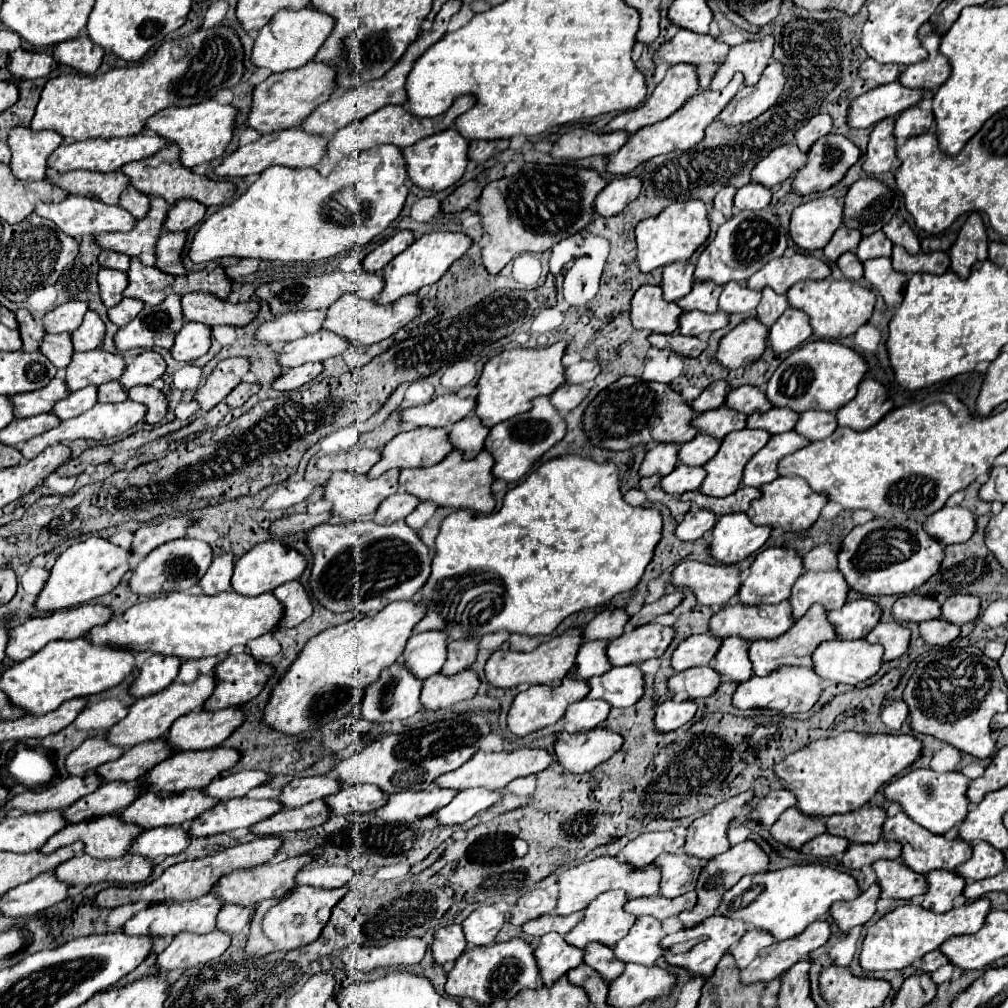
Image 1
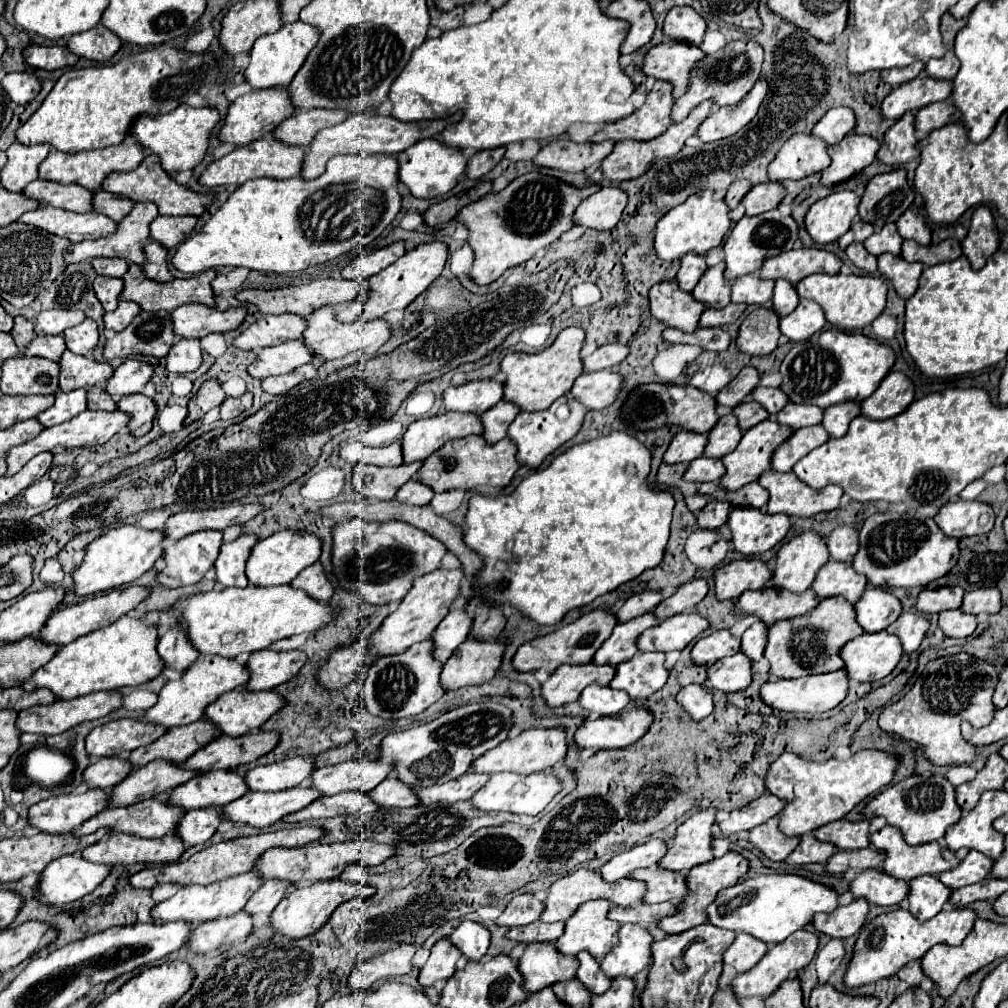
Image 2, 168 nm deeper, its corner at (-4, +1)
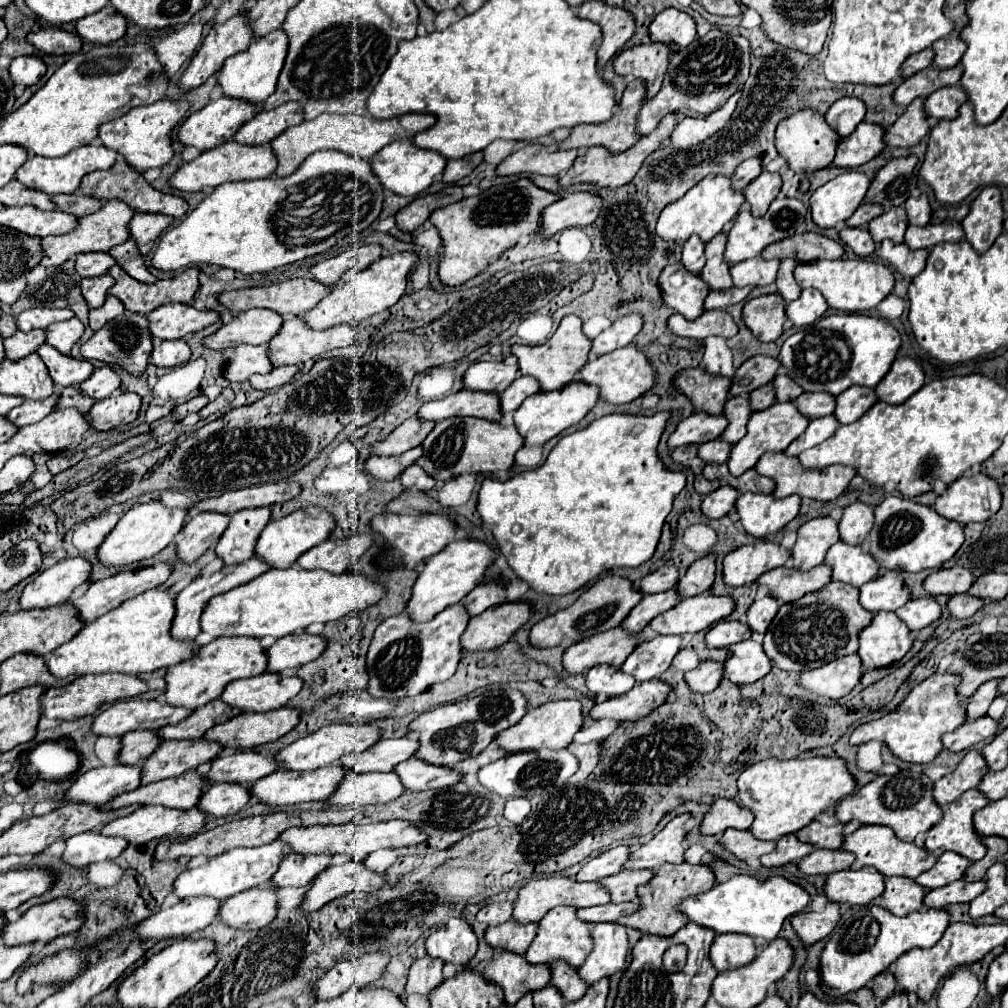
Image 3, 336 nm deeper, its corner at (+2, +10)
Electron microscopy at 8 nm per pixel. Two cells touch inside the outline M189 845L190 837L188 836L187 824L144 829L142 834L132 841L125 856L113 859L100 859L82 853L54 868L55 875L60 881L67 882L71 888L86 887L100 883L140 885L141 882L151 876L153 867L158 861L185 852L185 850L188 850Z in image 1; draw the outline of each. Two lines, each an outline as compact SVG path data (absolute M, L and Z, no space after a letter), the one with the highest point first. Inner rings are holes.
M188 825L162 826L144 829L131 843L128 853L139 854L150 861L160 861L166 857L188 850L190 837Z
M82 853L54 869L56 877L71 888L100 883L140 885L151 876L156 863L132 853L113 859L93 858Z

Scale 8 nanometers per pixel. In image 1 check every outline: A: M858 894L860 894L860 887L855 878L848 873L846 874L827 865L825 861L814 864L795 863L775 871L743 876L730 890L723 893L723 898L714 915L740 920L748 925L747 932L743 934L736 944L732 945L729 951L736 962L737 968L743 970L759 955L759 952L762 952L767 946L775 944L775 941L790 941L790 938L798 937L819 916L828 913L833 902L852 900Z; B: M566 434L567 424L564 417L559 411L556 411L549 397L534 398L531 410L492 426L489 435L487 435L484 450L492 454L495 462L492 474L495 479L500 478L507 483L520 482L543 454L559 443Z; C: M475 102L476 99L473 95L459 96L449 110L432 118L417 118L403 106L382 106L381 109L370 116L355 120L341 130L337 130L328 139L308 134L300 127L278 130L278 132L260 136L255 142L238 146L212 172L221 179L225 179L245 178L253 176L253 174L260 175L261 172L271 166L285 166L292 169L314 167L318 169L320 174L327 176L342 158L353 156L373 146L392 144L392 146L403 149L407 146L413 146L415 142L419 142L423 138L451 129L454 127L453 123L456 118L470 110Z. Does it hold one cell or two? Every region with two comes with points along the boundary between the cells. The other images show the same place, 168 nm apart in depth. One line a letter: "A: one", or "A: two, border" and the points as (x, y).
A: two, border (749, 928), (762, 929), (776, 940)
B: one
C: two, border (328, 139), (323, 157), (317, 167)

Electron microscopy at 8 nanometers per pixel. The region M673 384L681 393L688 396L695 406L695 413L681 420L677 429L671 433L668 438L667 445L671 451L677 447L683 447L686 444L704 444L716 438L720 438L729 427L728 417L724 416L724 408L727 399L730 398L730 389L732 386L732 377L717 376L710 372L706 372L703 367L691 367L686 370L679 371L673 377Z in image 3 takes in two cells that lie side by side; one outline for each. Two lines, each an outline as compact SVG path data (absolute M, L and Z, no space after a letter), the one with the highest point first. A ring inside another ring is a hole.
M691 367L679 371L673 377L673 384L692 400L697 412L718 415L724 413L730 398L732 377L714 375L703 367Z
M695 411L692 416L681 420L677 429L671 433L667 445L671 451L686 444L704 444L720 438L729 427L728 417L724 413L718 415Z

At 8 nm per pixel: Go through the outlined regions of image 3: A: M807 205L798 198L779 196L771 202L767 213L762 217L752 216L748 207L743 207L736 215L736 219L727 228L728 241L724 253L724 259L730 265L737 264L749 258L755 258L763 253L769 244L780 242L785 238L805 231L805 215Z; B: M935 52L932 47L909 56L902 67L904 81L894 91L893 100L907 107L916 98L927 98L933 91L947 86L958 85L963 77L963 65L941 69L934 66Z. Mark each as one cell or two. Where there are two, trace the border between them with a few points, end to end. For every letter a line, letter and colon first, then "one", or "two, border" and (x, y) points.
A: one
B: two, border (933, 65), (929, 65), (904, 79)

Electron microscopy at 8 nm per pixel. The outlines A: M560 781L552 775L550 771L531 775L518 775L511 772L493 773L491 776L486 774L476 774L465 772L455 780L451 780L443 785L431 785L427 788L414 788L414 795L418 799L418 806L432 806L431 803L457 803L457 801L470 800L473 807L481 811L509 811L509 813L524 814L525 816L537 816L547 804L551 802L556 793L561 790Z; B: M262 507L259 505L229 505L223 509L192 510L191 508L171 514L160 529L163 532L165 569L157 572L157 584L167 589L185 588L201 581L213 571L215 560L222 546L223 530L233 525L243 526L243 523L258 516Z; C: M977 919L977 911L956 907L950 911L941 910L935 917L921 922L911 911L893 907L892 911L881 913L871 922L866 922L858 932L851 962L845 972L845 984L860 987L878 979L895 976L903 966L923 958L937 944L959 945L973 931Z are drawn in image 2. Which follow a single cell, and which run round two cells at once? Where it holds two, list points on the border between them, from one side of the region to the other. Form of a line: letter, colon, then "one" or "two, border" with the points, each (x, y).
A: two, border (488, 776), (487, 780), (470, 797), (470, 800)
B: two, border (221, 532), (217, 529), (205, 529), (187, 534), (165, 545)
C: one

